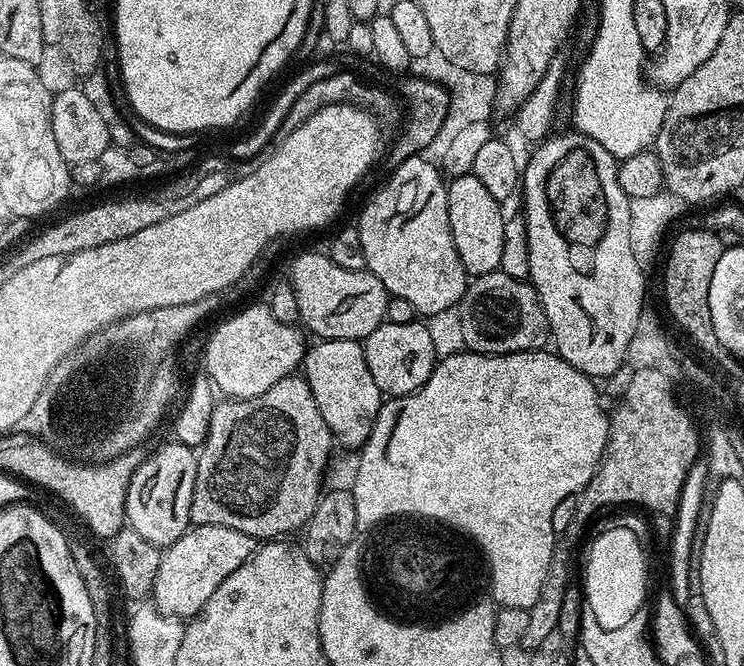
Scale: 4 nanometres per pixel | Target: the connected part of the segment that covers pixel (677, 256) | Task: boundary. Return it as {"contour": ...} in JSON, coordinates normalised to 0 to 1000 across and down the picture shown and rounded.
{"contour":[[[931,339],[918,348],[907,350],[909,371],[905,372],[903,390],[899,390],[898,449],[909,479],[925,492],[930,505],[941,515],[956,520],[957,527],[968,530],[965,502],[960,502],[960,483],[954,483],[954,417],[960,417],[960,399],[965,399],[965,387],[970,387],[976,366],[970,363],[969,350],[956,348],[940,339]]]}

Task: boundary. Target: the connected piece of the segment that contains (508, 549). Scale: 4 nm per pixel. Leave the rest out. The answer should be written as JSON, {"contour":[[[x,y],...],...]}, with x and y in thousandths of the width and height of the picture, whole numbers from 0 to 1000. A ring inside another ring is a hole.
{"contour":[[[622,526],[590,536],[578,568],[560,589],[554,589],[548,595],[530,595],[512,605],[508,628],[497,646],[497,658],[489,665],[488,673],[483,674],[484,692],[478,697],[478,716],[474,718],[473,727],[470,725],[480,788],[493,796],[504,793],[507,787],[523,778],[569,778],[575,784],[606,790],[620,800],[630,799],[645,815],[644,827],[648,835],[651,827],[649,839],[653,847],[656,839],[661,899],[672,913],[715,913],[728,892],[728,880],[737,866],[742,827],[747,818],[750,793],[742,788],[742,779],[747,775],[747,761],[757,751],[767,752],[770,746],[784,739],[793,718],[798,718],[817,668],[820,625],[816,617],[812,620],[812,613],[806,608],[809,595],[802,578],[800,583],[796,577],[800,577],[797,566],[782,562],[782,556],[766,550],[766,544],[761,544],[742,526],[687,529],[673,535],[653,535],[649,529]]]}

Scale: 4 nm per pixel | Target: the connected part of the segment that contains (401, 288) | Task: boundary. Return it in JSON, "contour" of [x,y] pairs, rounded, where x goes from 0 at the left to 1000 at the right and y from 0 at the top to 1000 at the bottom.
{"contour":[[[562,233],[531,248],[530,257],[532,260],[517,273],[516,284],[484,318],[481,341],[487,375],[492,375],[493,405],[507,414],[523,444],[546,447],[566,476],[574,477],[614,461],[629,434],[632,416],[616,387],[616,375],[610,375],[610,351],[605,351],[602,320],[602,278],[593,254],[570,243]]]}

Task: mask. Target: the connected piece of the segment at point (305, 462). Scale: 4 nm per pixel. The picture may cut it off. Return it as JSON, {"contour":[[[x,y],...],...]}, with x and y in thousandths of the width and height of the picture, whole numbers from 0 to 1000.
{"contour":[[[407,563],[379,568],[368,574],[358,592],[335,601],[306,598],[292,605],[282,628],[280,655],[263,679],[261,748],[255,754],[258,787],[309,790],[309,796],[336,802],[349,814],[386,806],[386,799],[402,800],[431,748],[437,731],[435,701],[446,685],[446,673],[446,647],[438,640],[438,628],[433,628],[433,616],[427,616],[427,604],[422,604],[422,592],[417,592]]]}

